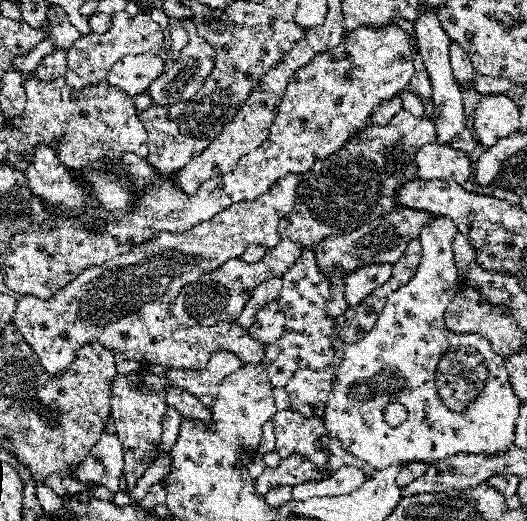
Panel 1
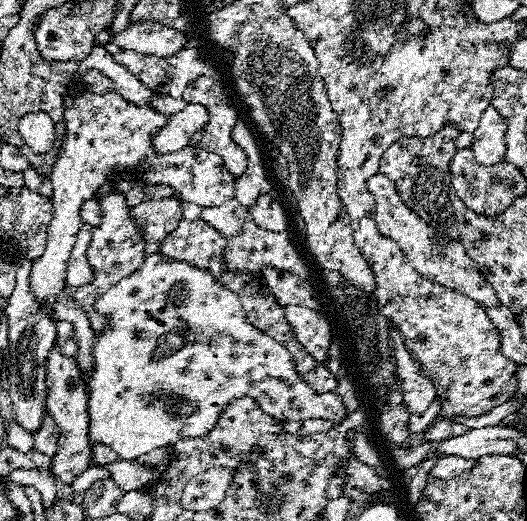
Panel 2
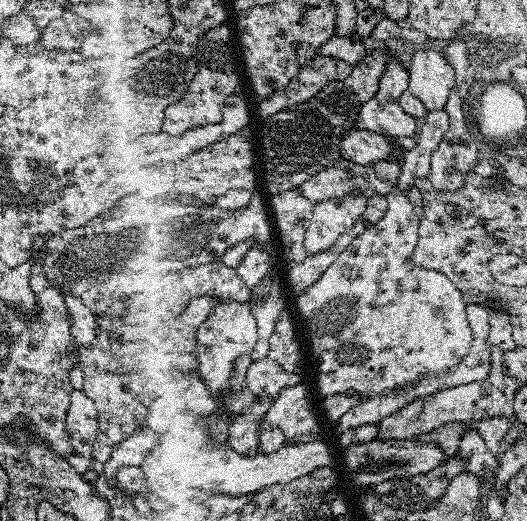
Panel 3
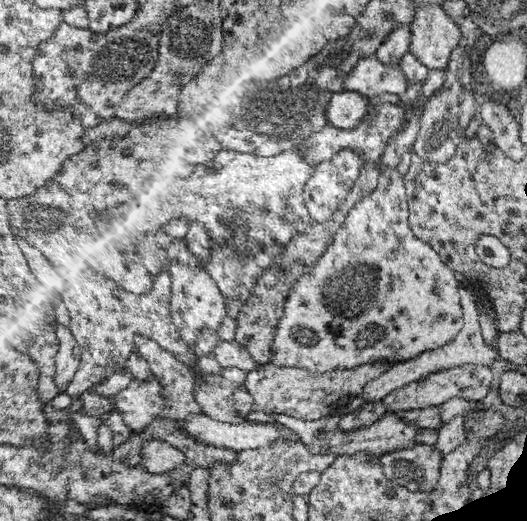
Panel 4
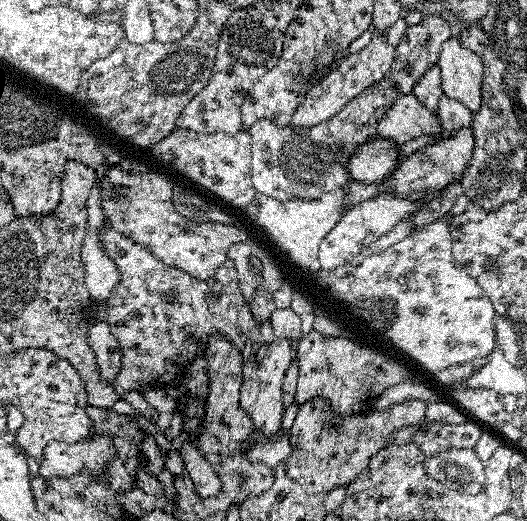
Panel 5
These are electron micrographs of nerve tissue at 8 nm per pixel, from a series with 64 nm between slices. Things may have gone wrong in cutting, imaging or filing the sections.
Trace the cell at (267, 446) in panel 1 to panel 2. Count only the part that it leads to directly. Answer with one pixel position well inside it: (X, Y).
(153, 193)

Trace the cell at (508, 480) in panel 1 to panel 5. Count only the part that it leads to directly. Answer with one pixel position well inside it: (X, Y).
(437, 412)

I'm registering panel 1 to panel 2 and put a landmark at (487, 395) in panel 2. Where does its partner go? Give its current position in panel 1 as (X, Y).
(380, 42)

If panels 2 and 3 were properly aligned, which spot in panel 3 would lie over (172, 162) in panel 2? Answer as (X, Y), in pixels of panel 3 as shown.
(211, 378)

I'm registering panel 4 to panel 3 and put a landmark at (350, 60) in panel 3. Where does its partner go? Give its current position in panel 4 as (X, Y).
(355, 13)

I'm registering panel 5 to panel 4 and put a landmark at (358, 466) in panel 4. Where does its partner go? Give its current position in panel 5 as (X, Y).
(392, 467)

